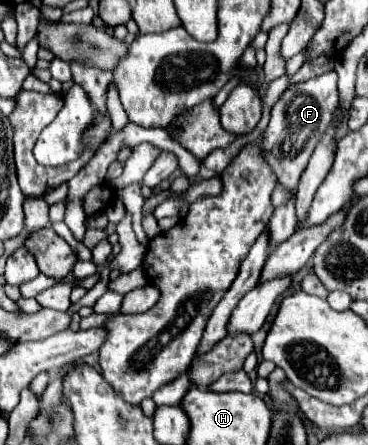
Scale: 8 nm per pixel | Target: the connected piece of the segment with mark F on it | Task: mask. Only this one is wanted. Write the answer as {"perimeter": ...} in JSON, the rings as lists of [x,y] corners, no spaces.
{"perimeter":[[[326,72],[306,84],[296,84],[288,88],[282,98],[272,106],[272,116],[264,132],[264,152],[268,164],[274,168],[278,182],[284,188],[296,188],[298,180],[328,126],[332,124],[338,106],[338,76],[336,72]]]}

